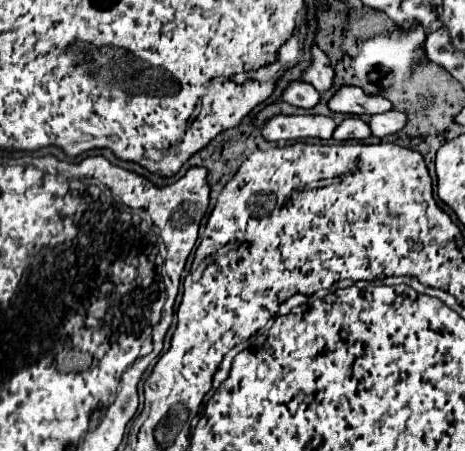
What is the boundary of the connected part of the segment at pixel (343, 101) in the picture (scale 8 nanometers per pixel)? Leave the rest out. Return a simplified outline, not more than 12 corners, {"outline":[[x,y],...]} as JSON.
{"outline":[[340,86],[328,100],[332,112],[378,114],[392,108],[382,96]]}

